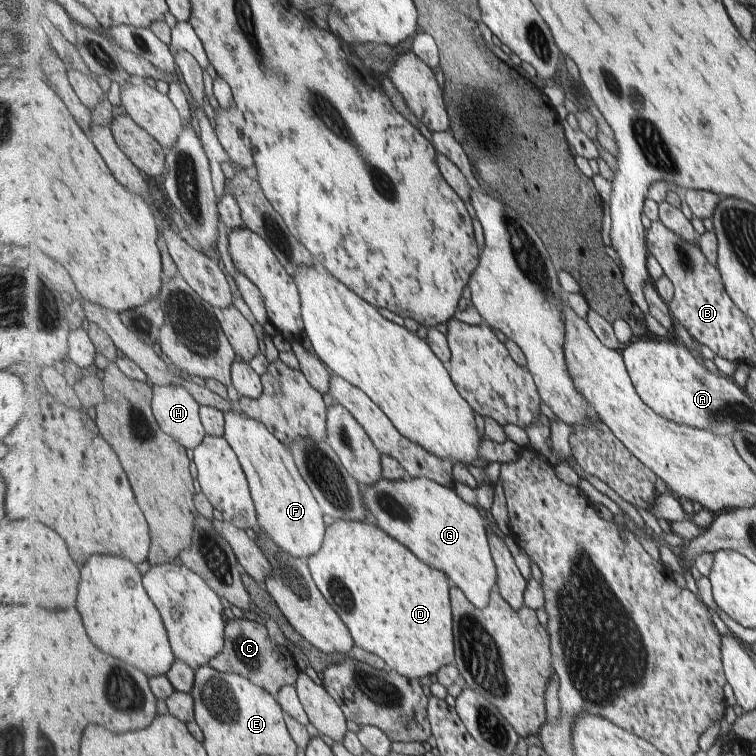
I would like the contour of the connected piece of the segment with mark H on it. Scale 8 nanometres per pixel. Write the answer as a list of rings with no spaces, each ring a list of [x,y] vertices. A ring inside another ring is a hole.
[[[154,384],[152,410],[162,430],[193,451],[206,438],[199,402],[185,386]]]

